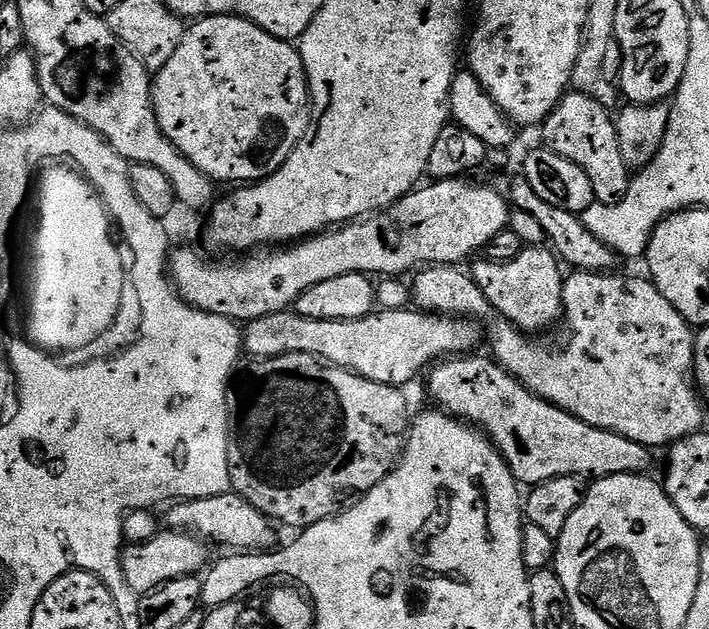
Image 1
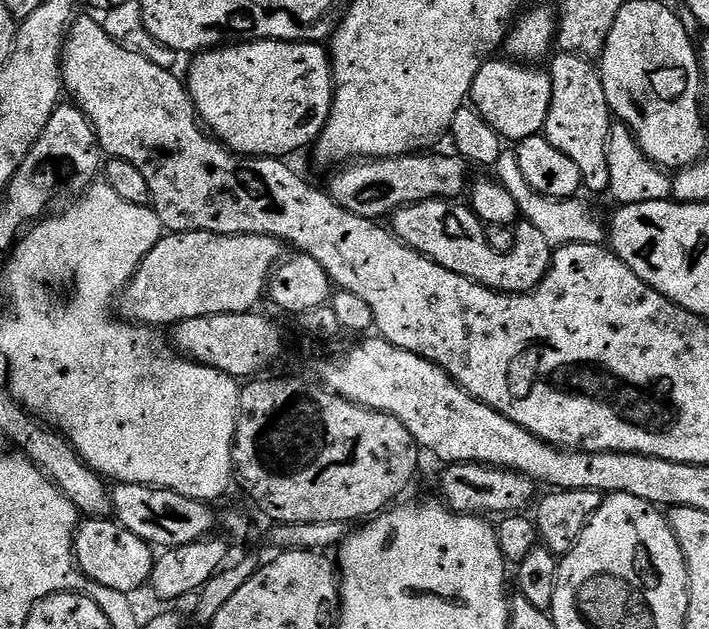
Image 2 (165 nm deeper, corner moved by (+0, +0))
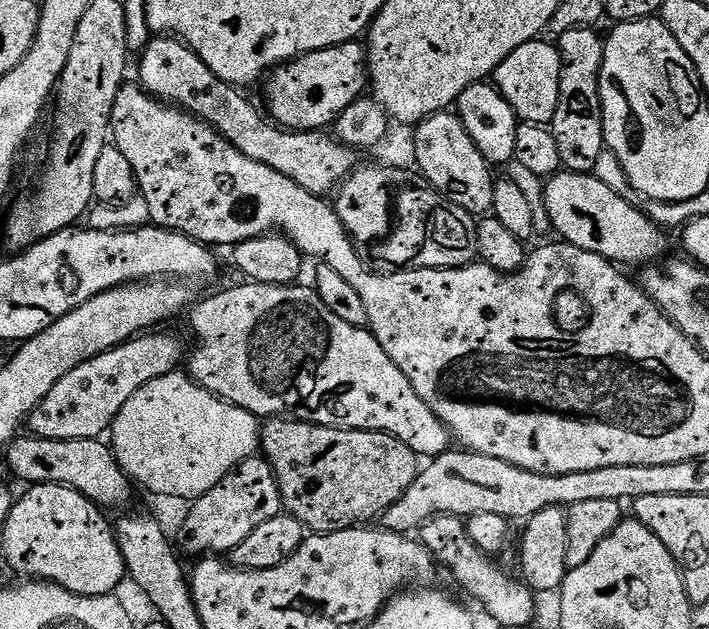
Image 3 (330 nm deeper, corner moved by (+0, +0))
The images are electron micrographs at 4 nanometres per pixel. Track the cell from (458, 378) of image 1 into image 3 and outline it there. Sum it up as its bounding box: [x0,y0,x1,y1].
[186,282,449,458]

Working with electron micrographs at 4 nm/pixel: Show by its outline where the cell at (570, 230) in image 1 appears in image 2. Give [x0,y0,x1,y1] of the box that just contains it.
[326,150,470,221]

